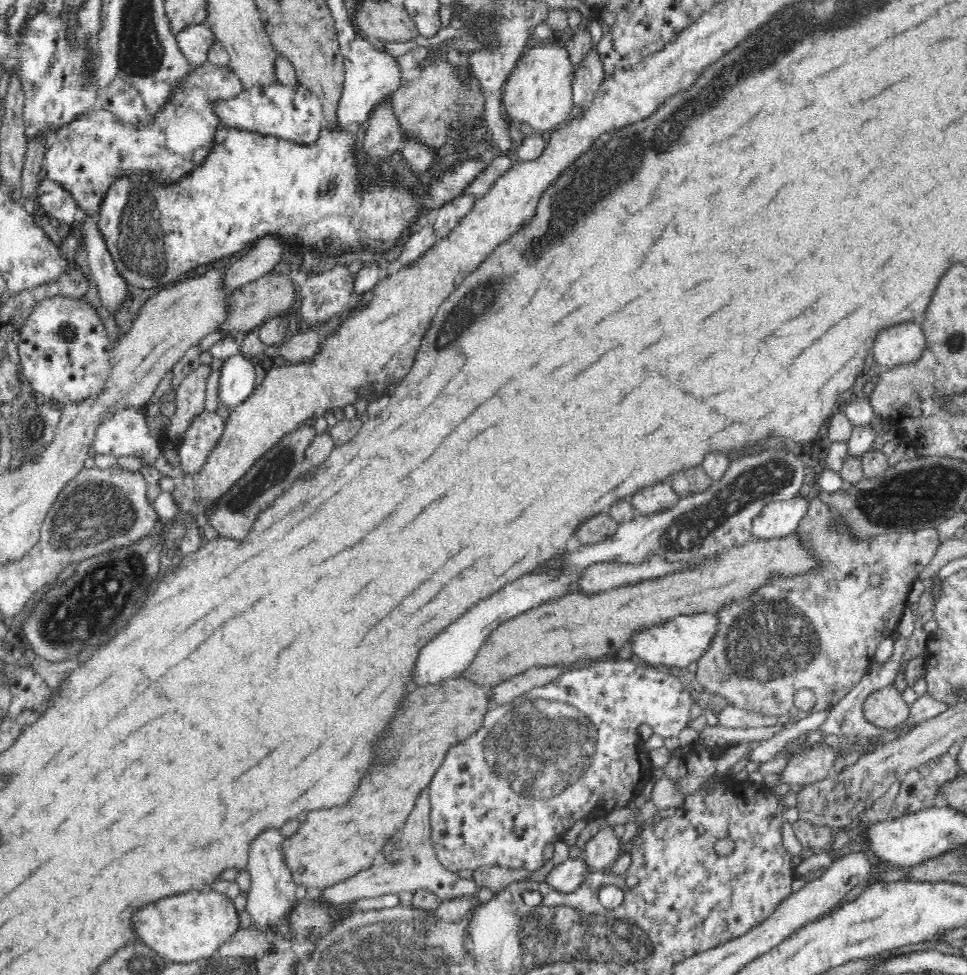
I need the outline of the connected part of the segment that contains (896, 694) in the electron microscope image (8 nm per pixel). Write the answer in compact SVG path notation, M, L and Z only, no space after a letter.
M893 685L876 688L864 698L866 719L882 729L894 728L908 717L910 705L902 699L902 692Z

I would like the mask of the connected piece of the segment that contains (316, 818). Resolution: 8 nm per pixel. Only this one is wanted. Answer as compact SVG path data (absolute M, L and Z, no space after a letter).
M460 678L428 686L422 694L406 694L380 734L370 740L370 762L352 796L338 806L310 810L300 828L282 840L284 864L294 885L324 889L378 863L372 862L386 834L404 822L420 784L426 784L448 746L460 742L481 722L491 706L487 689Z

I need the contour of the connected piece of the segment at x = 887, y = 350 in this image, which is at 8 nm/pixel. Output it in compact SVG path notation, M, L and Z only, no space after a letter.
M906 320L880 330L872 344L872 352L882 368L887 369L903 362L914 362L924 345L925 334L920 324Z

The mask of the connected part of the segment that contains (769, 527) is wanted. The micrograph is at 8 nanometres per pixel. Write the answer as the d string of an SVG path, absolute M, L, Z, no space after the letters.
M794 496L767 500L751 520L751 532L762 539L777 539L790 535L804 516L807 501Z

